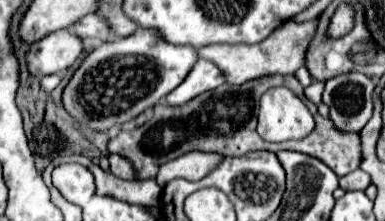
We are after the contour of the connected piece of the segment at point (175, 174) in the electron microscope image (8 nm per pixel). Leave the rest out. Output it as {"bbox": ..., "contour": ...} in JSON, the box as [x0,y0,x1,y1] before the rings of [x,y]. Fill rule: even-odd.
{"bbox":[157,151,221,187],"contour":[[[201,151],[185,153],[183,157],[167,161],[163,167],[159,167],[157,181],[163,187],[177,178],[199,181],[211,172],[215,163],[219,163],[219,157],[221,155],[217,153],[201,153]]]}

